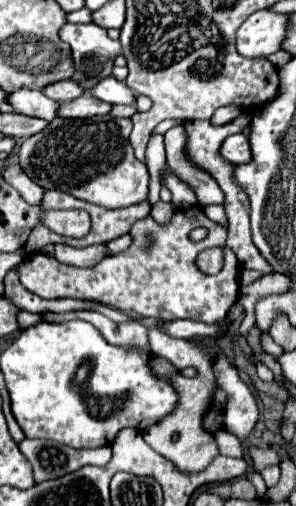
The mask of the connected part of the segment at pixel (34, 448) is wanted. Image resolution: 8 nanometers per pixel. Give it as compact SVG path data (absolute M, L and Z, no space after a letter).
M25 438L19 448L33 466L35 482L61 478L87 465L105 466L112 456L110 444L95 449L75 449L53 440Z

